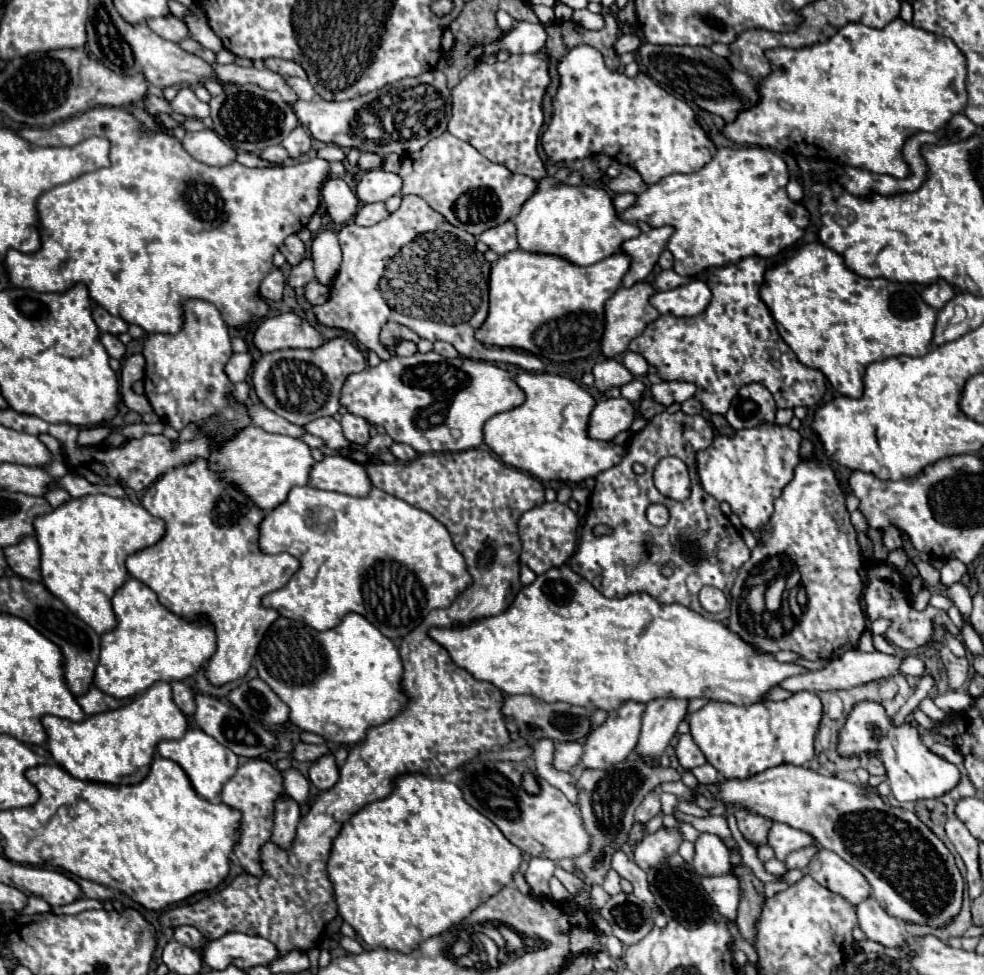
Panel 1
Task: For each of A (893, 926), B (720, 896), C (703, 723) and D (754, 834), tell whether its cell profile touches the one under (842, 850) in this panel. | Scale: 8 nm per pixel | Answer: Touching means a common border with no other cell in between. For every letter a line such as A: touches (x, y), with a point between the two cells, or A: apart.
A: touches (886, 911)
B: apart
C: touches (763, 771)
D: touches (755, 813)

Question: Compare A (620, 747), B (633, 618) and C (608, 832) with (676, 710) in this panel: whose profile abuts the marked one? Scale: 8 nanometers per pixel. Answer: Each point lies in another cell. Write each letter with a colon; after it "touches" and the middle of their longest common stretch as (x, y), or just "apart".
A: touches (640, 728)
B: touches (666, 697)
C: touches (643, 760)

